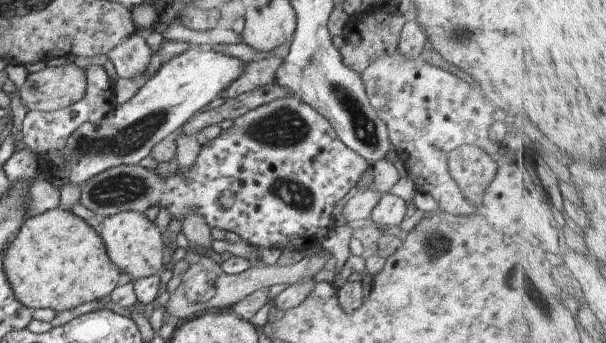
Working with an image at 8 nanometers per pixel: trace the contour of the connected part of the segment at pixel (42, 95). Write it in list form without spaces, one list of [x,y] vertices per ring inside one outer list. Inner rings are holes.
[[[74,64],[46,67],[31,73],[19,89],[19,96],[30,111],[61,110],[85,95],[85,71]]]

